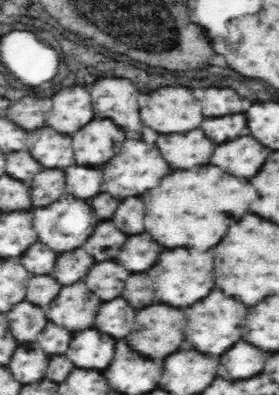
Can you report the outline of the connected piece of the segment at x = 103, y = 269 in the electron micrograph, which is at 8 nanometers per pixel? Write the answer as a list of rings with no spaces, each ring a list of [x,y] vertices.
[[[102,262],[102,264],[92,266],[84,280],[96,296],[100,296],[102,300],[114,300],[116,296],[122,294],[128,276],[130,276],[130,272],[126,268],[122,268],[120,264]]]

